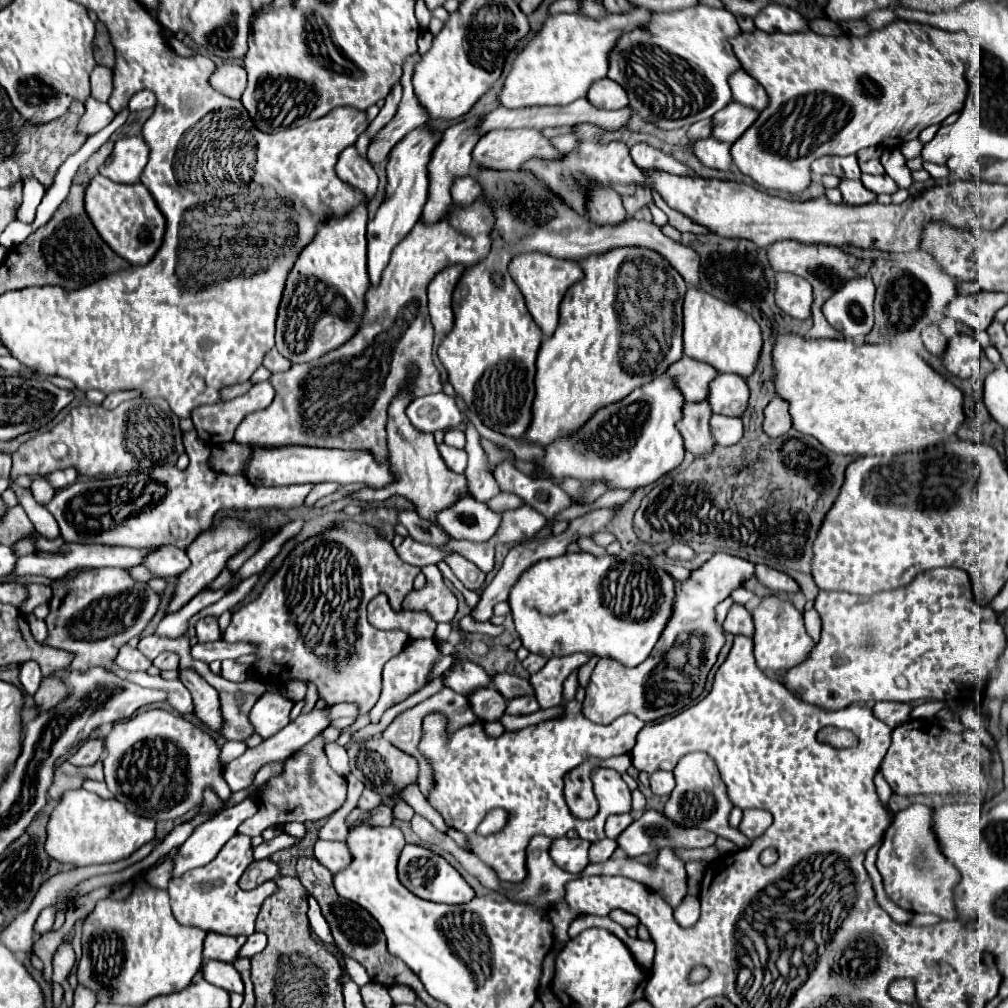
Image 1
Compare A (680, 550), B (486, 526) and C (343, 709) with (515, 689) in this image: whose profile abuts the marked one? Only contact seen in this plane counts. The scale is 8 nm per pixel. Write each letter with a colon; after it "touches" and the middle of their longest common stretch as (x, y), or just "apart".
A: apart
B: apart
C: apart

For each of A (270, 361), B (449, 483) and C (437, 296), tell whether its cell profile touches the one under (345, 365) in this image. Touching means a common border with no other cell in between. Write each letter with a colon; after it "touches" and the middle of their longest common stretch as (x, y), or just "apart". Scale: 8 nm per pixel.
A: touches (283, 371)
B: touches (386, 420)
C: touches (427, 292)

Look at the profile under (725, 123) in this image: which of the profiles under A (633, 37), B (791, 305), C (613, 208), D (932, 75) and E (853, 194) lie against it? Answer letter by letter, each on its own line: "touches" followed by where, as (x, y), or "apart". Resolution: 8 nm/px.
A: touches (721, 108)
B: apart
C: apart
D: touches (746, 130)
E: apart

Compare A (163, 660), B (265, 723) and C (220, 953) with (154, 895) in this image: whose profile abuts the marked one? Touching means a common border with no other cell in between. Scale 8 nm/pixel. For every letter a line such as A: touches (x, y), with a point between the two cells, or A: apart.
A: apart
B: apart
C: touches (203, 947)

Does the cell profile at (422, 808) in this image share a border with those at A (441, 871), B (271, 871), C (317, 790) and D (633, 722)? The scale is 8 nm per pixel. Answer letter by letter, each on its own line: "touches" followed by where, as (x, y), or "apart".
A: apart
B: apart
C: apart
D: touches (440, 814)

